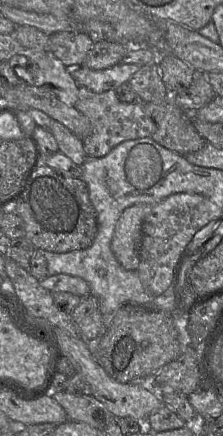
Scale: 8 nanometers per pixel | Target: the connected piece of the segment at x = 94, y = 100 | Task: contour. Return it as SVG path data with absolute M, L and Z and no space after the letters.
M79 87L75 108L89 119L92 126L91 134L83 139L87 156L104 157L124 141L151 137L155 132L155 125L144 111L142 103L121 102L116 90L95 93L86 87Z

